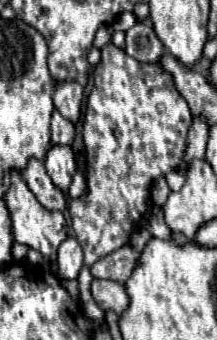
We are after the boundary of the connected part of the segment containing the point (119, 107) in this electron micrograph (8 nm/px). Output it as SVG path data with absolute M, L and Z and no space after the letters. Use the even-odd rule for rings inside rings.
M112 43L102 49L102 59L94 71L94 89L88 97L84 115L84 145L90 175L86 177L88 195L82 199L70 199L68 205L72 229L84 249L84 263L88 267L100 257L128 245L130 233L140 225L140 219L148 211L150 183L180 167L186 149L186 133L192 121L193 116L190 115L186 99L176 91L170 81L170 73L166 73L162 65L140 63Z

